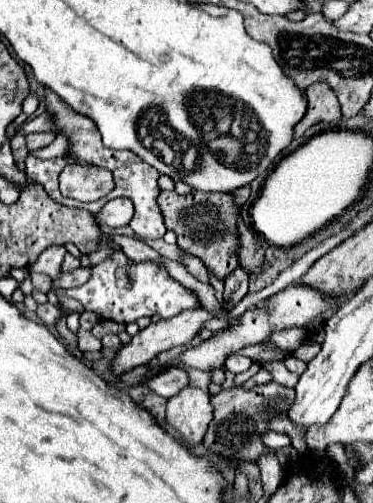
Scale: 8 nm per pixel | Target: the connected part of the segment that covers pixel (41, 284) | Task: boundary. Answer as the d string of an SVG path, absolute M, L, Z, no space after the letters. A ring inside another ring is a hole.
M32 274L32 276L30 276L30 280L32 280L34 290L40 290L40 292L44 292L44 294L48 294L48 292L50 292L50 288L52 288L52 280L50 280L48 276Z

